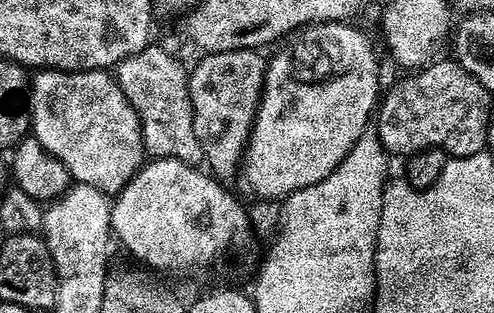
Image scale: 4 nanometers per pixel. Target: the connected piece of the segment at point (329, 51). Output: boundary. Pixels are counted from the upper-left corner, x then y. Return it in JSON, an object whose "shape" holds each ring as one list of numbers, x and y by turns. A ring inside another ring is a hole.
{"shape":[[320,22,315,26,305,27,303,29,305,38,316,40,316,57,313,60,306,61,304,68,292,68,292,56,288,52,280,52,273,60,269,59,267,61,264,73,264,92,260,96,260,105,256,111,256,121,252,123,252,132,248,135,248,147,238,169,238,181,240,180,241,186,250,195,257,196,260,200,276,200,275,202,280,202,292,192,302,190,306,186,314,186,314,182,322,182,322,178,329,176,342,162,342,158,346,158,346,154,350,154,354,142,358,142,360,135,369,127,370,121,374,116,374,109,378,104,378,93,381,91,380,76,376,73,376,56,372,53,372,44,368,41,367,34,359,32,354,25,355,23,352,22]]}

